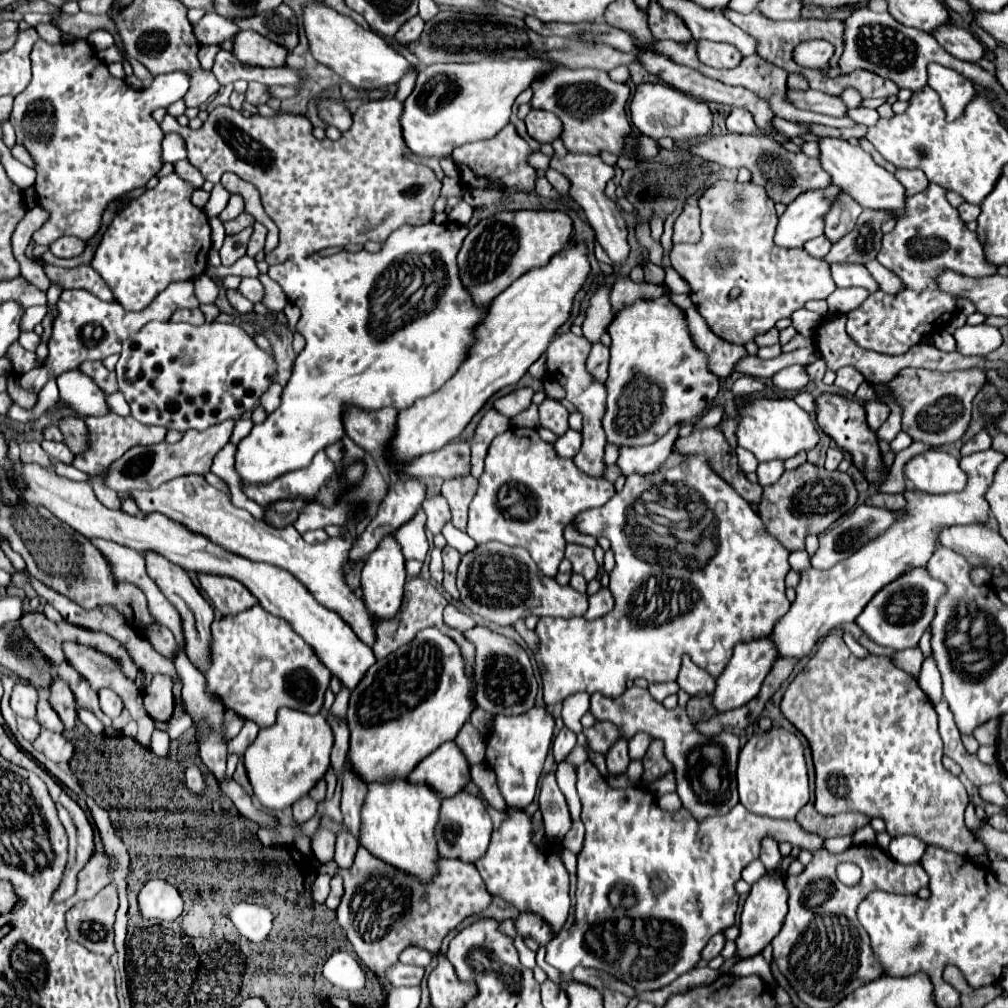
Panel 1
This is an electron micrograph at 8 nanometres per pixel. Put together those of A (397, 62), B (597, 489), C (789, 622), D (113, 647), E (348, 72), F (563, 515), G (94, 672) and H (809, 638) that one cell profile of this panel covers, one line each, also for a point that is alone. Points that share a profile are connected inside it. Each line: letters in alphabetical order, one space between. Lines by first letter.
A E
B F
C H
D
G

